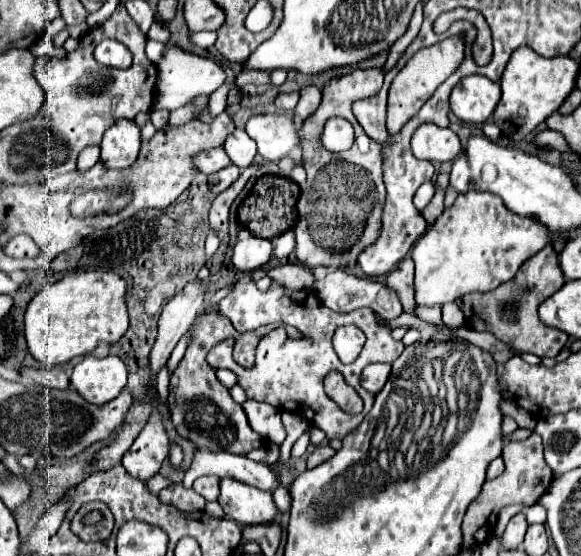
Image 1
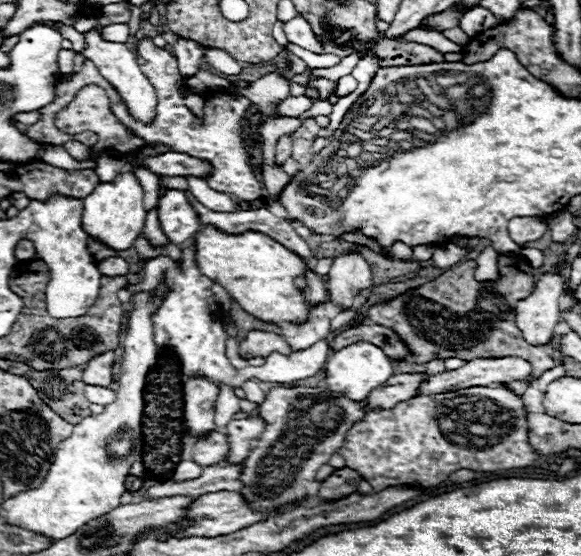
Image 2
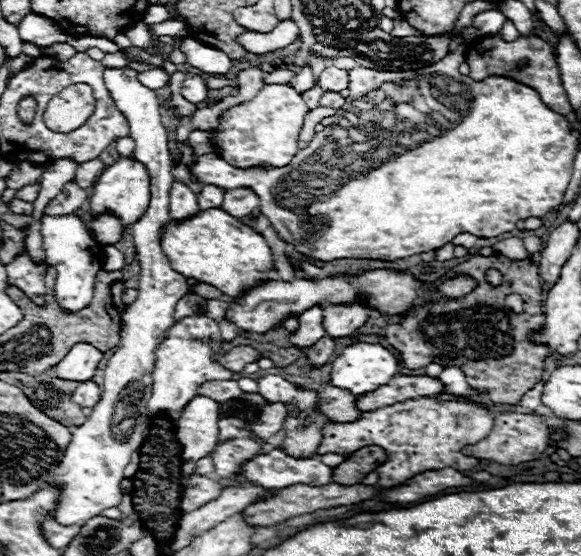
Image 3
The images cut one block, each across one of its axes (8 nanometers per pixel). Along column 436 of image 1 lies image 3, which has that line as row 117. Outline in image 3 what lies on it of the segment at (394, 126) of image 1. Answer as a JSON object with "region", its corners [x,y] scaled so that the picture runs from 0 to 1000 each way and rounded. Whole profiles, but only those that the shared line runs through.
{"region":[[[148,151],[114,155],[86,176],[76,198],[76,219],[93,237],[131,234],[162,201],[162,169]]]}

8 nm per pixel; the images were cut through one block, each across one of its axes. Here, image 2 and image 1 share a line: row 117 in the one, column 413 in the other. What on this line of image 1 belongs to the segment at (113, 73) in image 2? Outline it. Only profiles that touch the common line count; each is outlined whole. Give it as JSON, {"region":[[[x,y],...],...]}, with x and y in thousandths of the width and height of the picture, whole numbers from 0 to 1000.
{"region":[[[726,223],[709,245],[709,277],[723,288],[768,291],[781,288],[795,273],[795,259],[785,237],[757,230],[750,223]]]}

